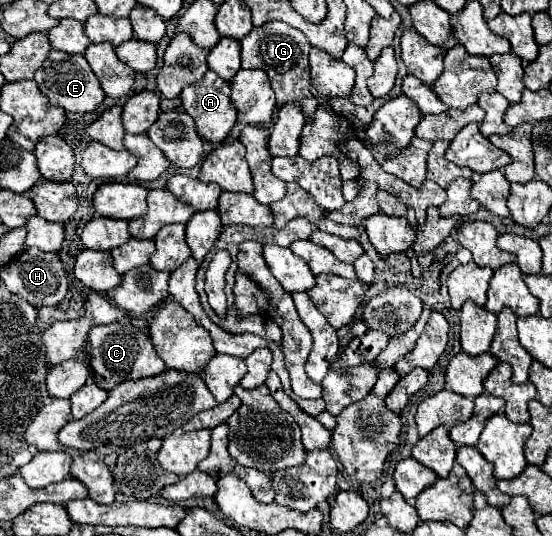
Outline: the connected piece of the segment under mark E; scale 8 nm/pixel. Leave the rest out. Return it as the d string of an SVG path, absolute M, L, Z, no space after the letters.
M51 50L43 66L35 72L33 80L37 82L39 90L49 98L53 106L61 106L67 112L79 112L79 114L91 112L105 98L105 92L101 90L97 76L93 74L93 70L89 68L87 60L81 54L67 54L67 52Z

